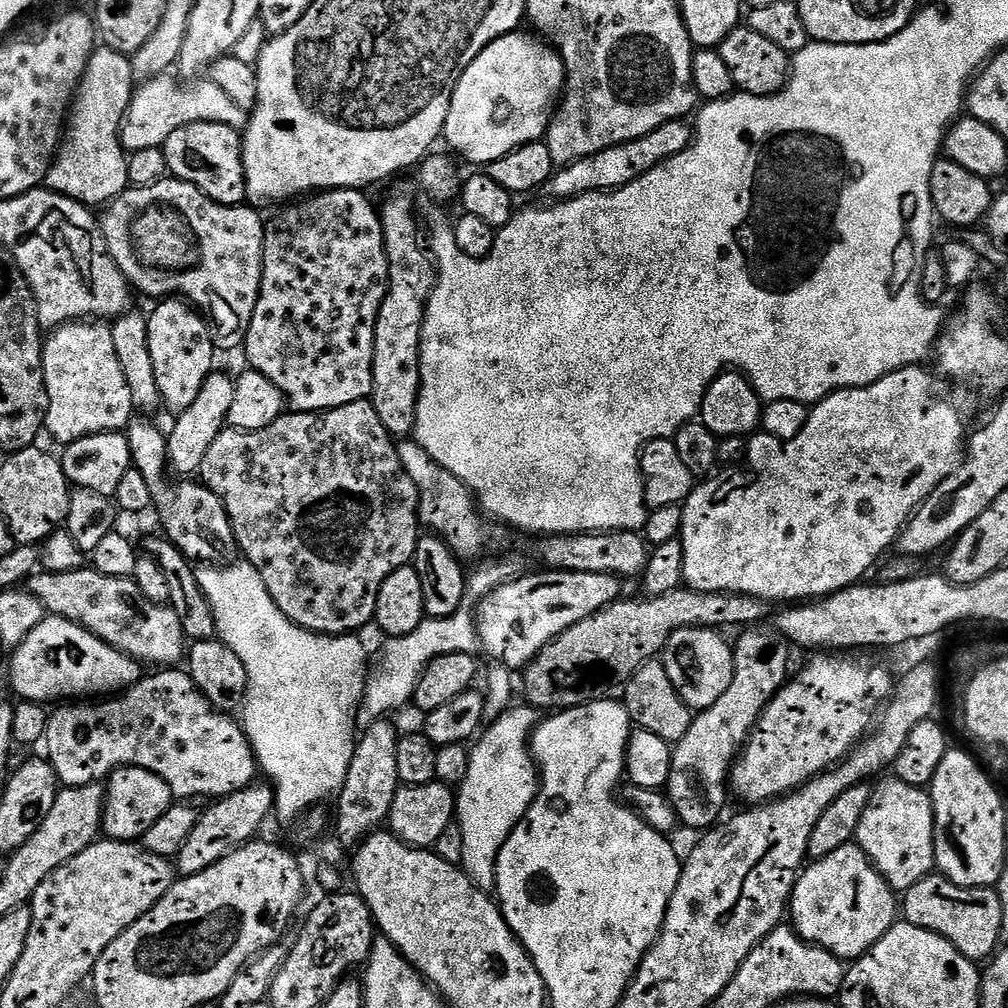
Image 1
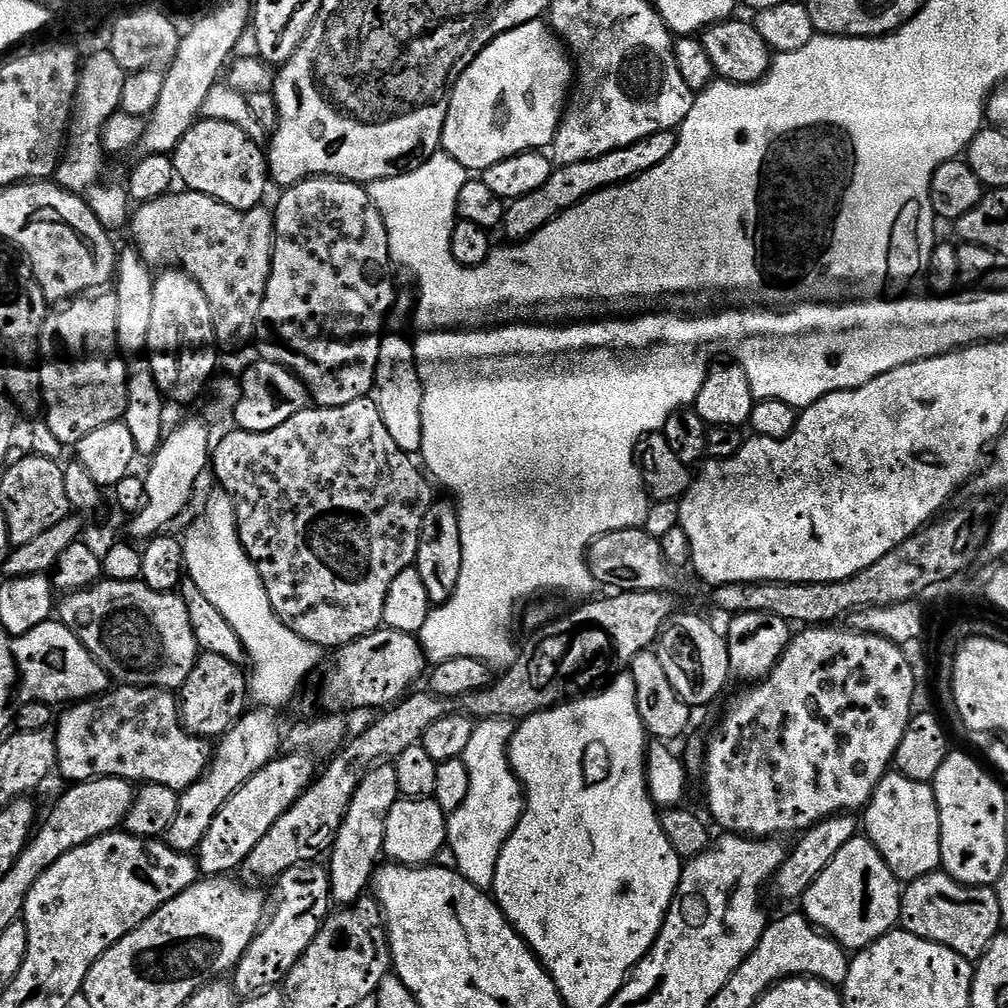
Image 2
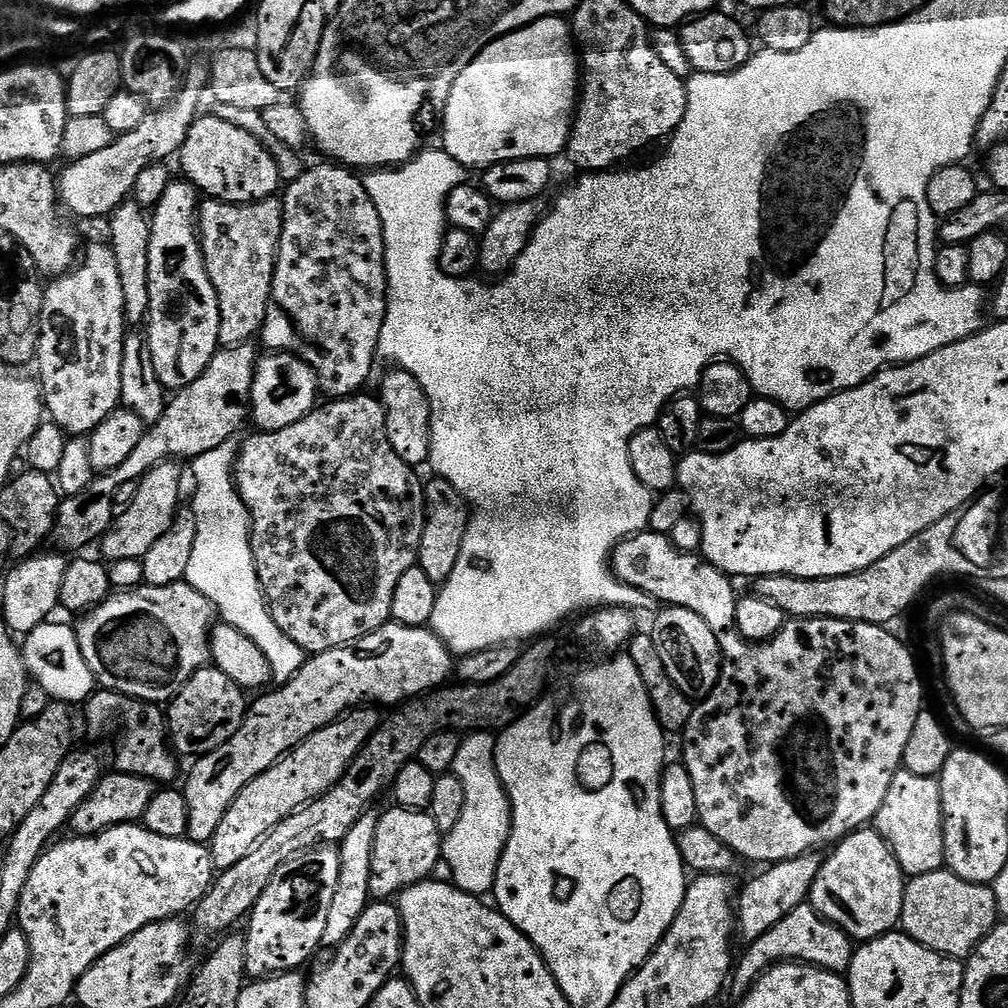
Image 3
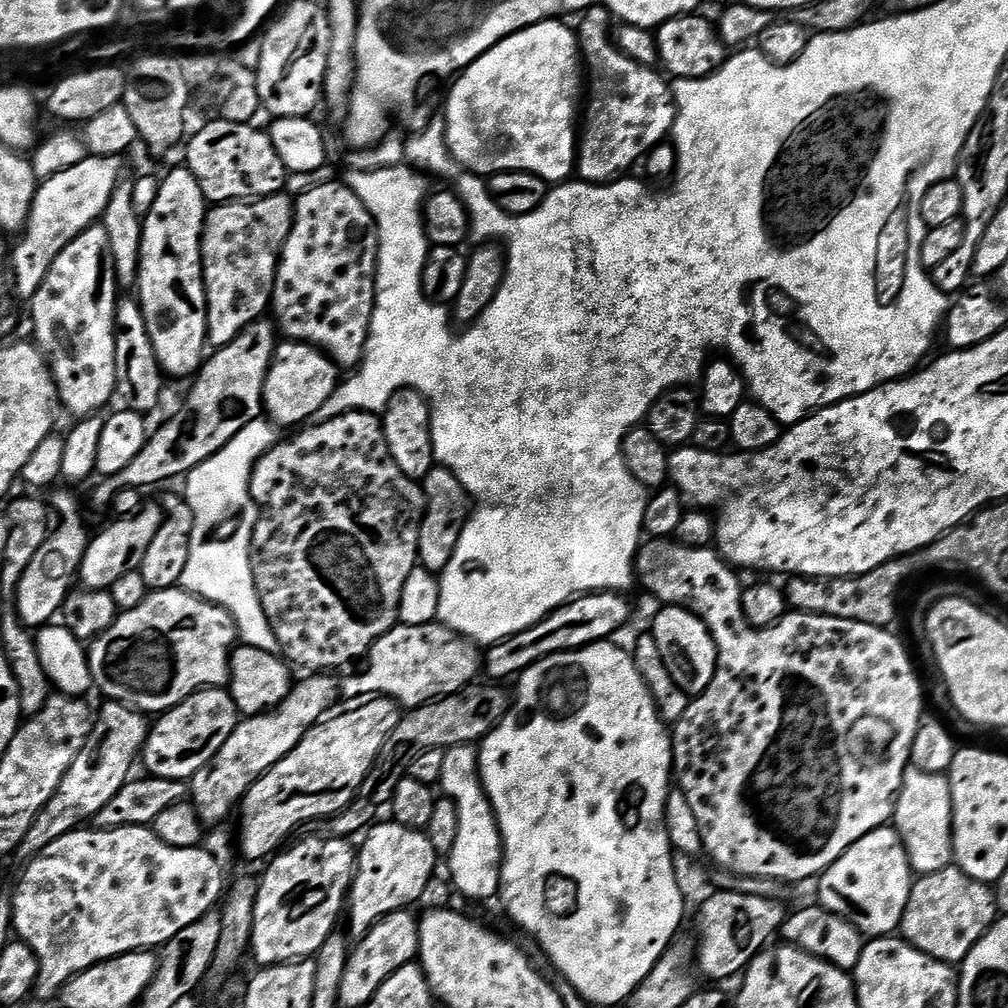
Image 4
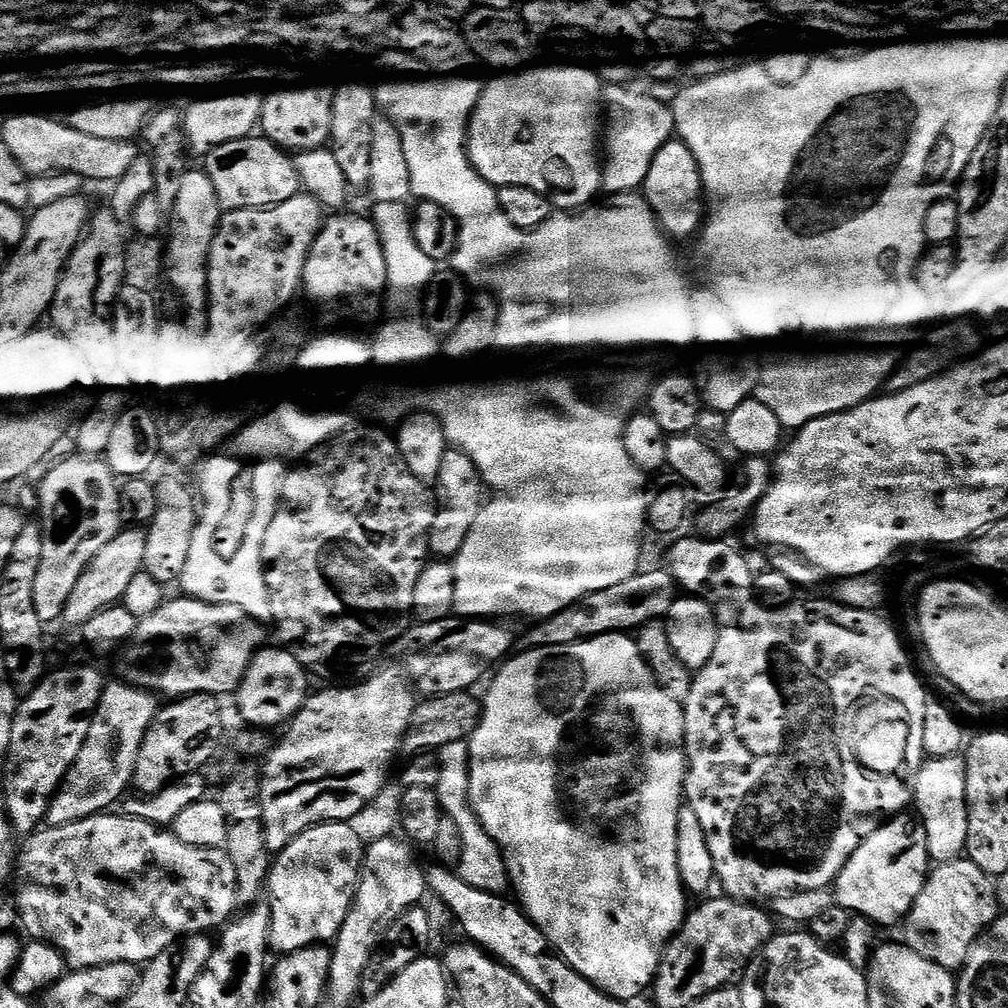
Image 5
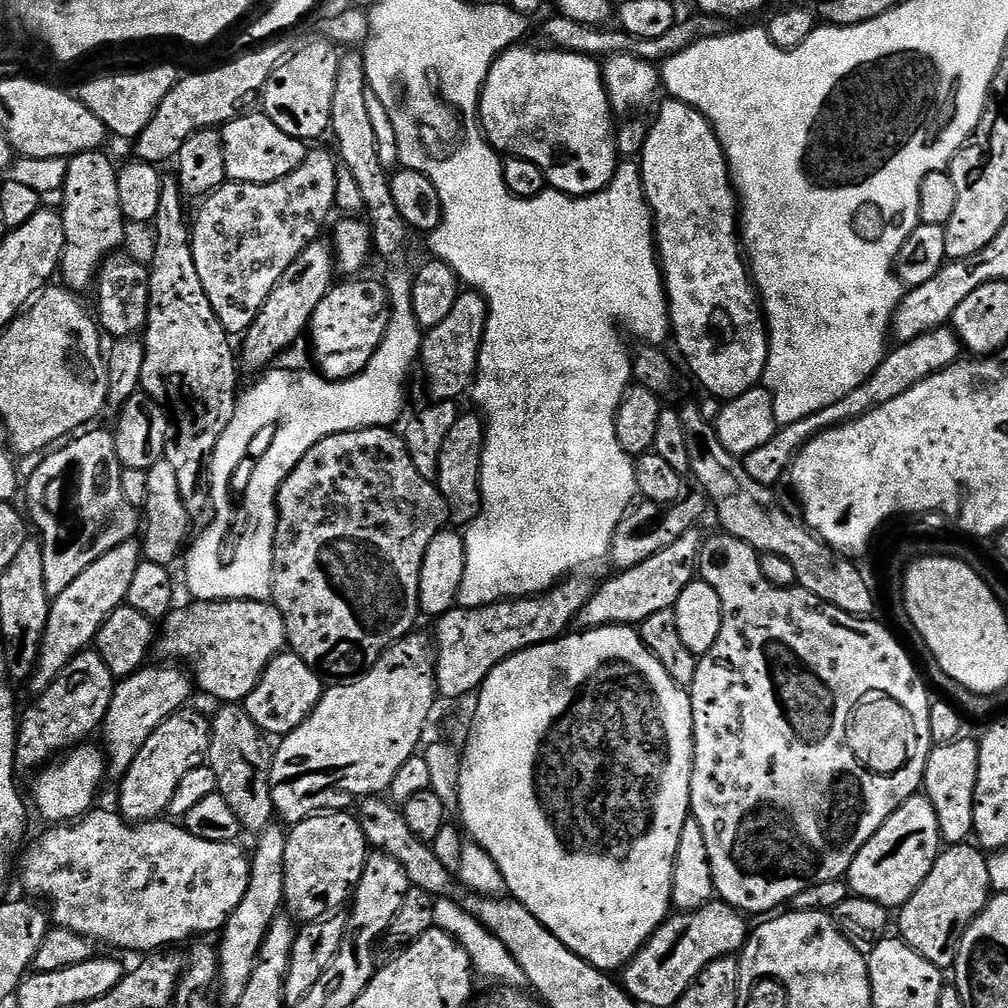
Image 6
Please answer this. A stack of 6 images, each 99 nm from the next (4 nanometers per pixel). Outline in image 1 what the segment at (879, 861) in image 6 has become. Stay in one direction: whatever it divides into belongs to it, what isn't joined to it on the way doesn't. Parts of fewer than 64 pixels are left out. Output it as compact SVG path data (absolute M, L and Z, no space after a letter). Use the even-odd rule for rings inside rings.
M853 842L842 846L838 850L834 850L834 854L826 854L826 858L821 860L812 860L801 871L800 875L796 878L796 884L792 887L792 898L790 901L790 924L795 928L796 933L804 940L806 944L817 944L820 948L826 949L830 954L834 954L839 960L845 962L855 962L860 959L861 956L871 952L872 947L880 941L886 933L892 929L893 924L898 920L898 896L893 892L889 884L884 881L882 874L873 866L868 860L867 854L861 850L859 844Z

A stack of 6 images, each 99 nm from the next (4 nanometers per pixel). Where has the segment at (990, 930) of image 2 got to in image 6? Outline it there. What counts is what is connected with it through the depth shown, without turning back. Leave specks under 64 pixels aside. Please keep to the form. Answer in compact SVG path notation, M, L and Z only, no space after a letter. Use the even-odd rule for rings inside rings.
M968 842L949 847L941 851L922 886L918 886L915 894L899 909L899 935L935 968L951 969L964 932L976 921L992 891L985 853Z

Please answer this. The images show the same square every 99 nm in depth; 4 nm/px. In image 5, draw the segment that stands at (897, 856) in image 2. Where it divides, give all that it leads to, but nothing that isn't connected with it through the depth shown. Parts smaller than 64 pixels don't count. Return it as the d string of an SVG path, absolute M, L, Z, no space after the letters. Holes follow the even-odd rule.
M963 755L946 758L928 758L920 768L914 785L914 808L920 811L922 825L928 843L928 855L933 861L958 860L968 847L968 799L966 798L966 770Z

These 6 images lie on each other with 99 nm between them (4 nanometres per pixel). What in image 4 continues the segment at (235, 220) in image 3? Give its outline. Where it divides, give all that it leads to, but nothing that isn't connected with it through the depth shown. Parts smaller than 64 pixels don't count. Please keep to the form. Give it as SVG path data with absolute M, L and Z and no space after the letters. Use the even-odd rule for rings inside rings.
M287 194L262 196L259 200L233 202L209 207L202 233L204 257L204 289L208 295L208 344L213 349L224 348L246 326L261 319L272 303L272 287L276 285L276 268L286 242L286 230L292 229L293 197Z

